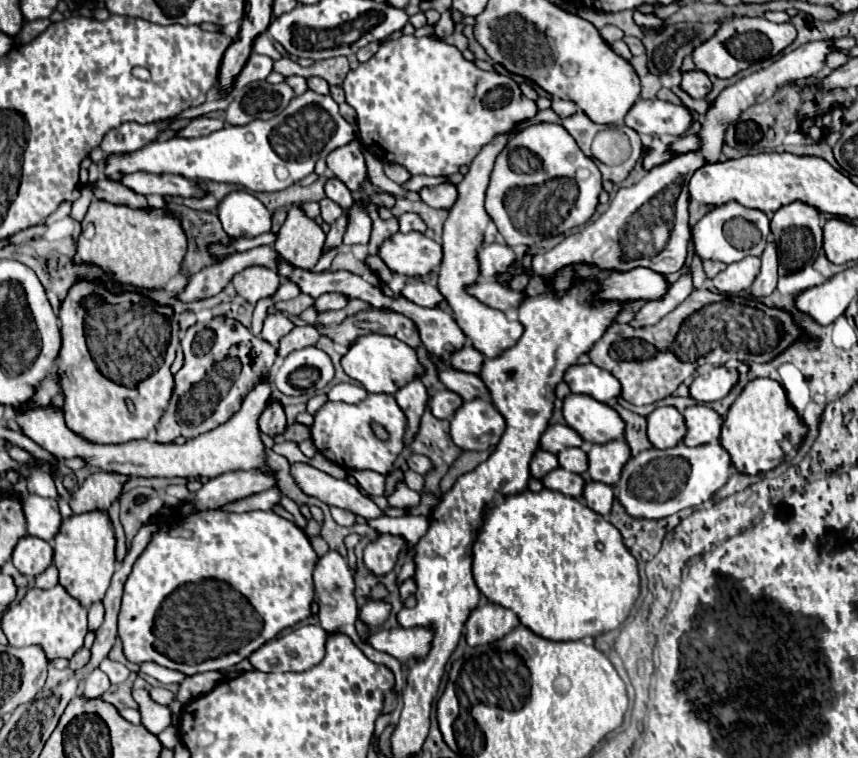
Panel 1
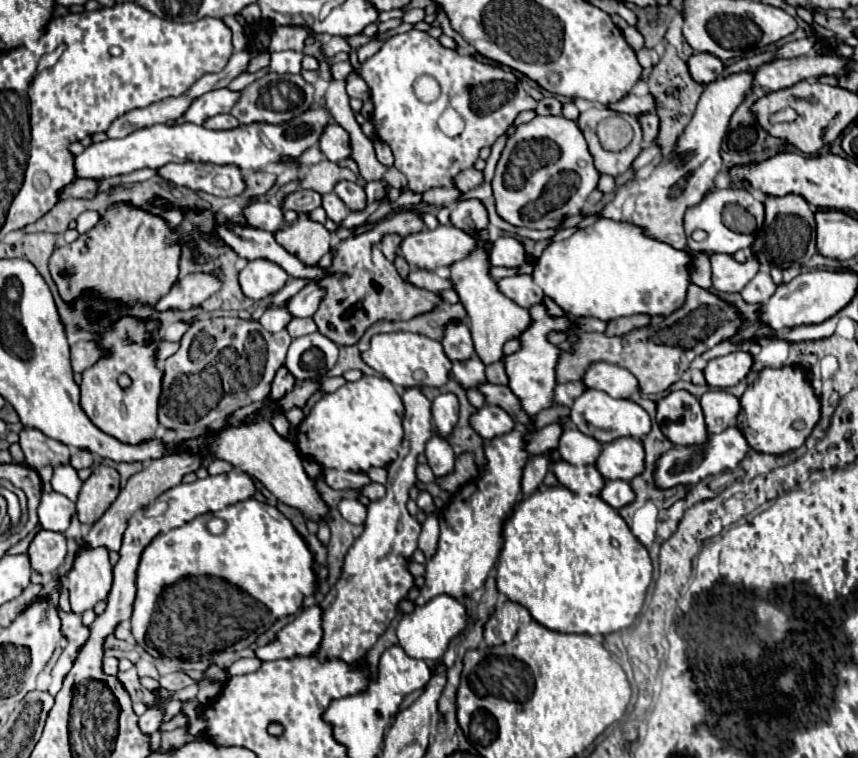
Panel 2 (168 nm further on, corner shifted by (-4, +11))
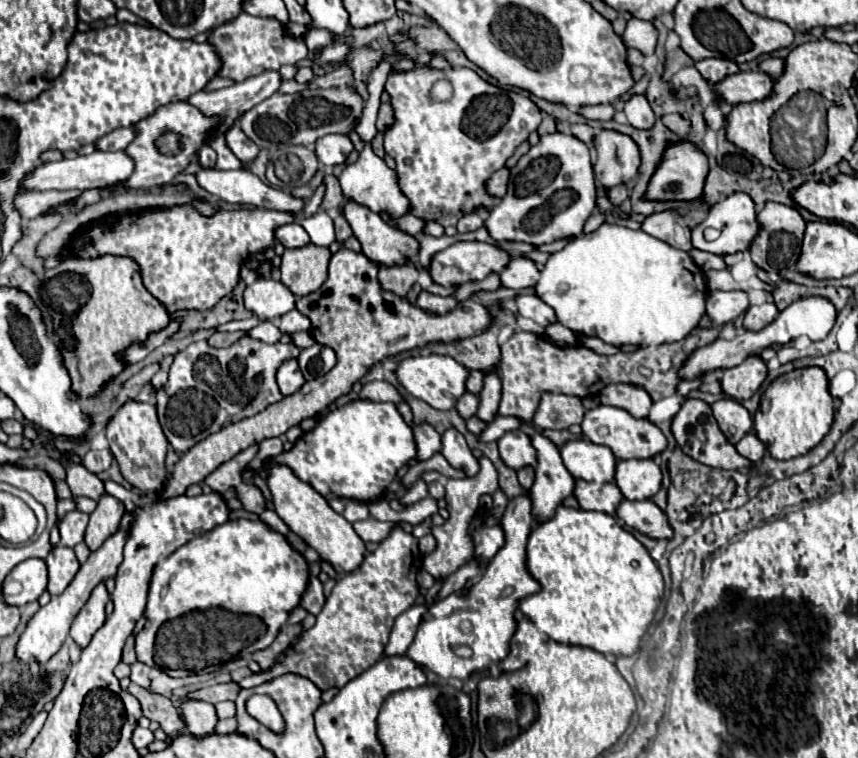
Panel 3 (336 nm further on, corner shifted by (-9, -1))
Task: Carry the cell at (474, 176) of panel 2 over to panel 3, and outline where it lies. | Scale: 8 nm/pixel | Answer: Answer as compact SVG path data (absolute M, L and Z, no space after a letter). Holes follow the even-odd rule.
M499 169L495 171L487 181L485 181L485 189L493 199L501 199L507 191L507 179L509 179L509 169Z

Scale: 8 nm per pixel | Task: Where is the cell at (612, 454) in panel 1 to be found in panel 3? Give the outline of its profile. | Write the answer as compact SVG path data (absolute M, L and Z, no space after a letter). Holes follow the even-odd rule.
M653 459L617 461L615 483L625 499L651 499L661 487L661 471Z

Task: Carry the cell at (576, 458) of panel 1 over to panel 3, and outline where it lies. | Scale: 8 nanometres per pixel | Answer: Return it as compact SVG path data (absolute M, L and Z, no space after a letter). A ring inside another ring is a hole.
M573 439L573 441L567 441L563 447L561 447L561 457L563 457L563 463L567 467L567 471L575 477L575 479L585 479L585 481L593 481L593 483L611 483L611 475L615 475L615 455L611 453L609 447L603 447L603 445L595 445L587 439Z

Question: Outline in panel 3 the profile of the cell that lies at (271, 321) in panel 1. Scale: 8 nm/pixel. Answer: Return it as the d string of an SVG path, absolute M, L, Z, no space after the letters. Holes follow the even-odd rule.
M261 321L255 329L249 331L249 337L259 339L263 343L277 343L283 337L283 333L279 331L279 327L273 321Z

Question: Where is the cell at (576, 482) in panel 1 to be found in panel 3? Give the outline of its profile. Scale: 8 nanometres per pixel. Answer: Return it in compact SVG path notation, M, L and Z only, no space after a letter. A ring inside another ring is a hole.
M583 479L575 481L575 499L579 501L581 509L591 509L591 511L603 511L609 515L615 515L615 509L623 495L619 495L619 487L615 483L587 483Z

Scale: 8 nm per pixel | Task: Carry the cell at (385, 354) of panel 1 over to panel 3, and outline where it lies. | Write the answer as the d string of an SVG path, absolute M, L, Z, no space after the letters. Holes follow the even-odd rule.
M417 355L417 357L407 357L403 359L397 369L395 369L397 381L399 385L413 397L425 401L427 405L431 405L433 409L453 409L459 395L463 395L465 391L465 379L467 379L467 369L463 365L459 365L455 359L447 357L447 355Z

